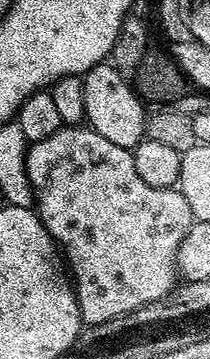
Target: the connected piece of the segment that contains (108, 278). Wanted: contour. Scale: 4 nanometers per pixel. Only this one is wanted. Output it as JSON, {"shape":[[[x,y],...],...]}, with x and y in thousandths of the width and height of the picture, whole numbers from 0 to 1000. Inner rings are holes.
{"shape":[[[305,348],[238,387],[138,401],[114,462],[152,513],[162,582],[314,719],[405,908],[600,880],[695,844],[771,833],[843,799],[838,713],[924,624],[905,565],[886,565],[852,524],[714,521],[676,499],[624,415],[524,398],[524,387],[429,354]]]}

